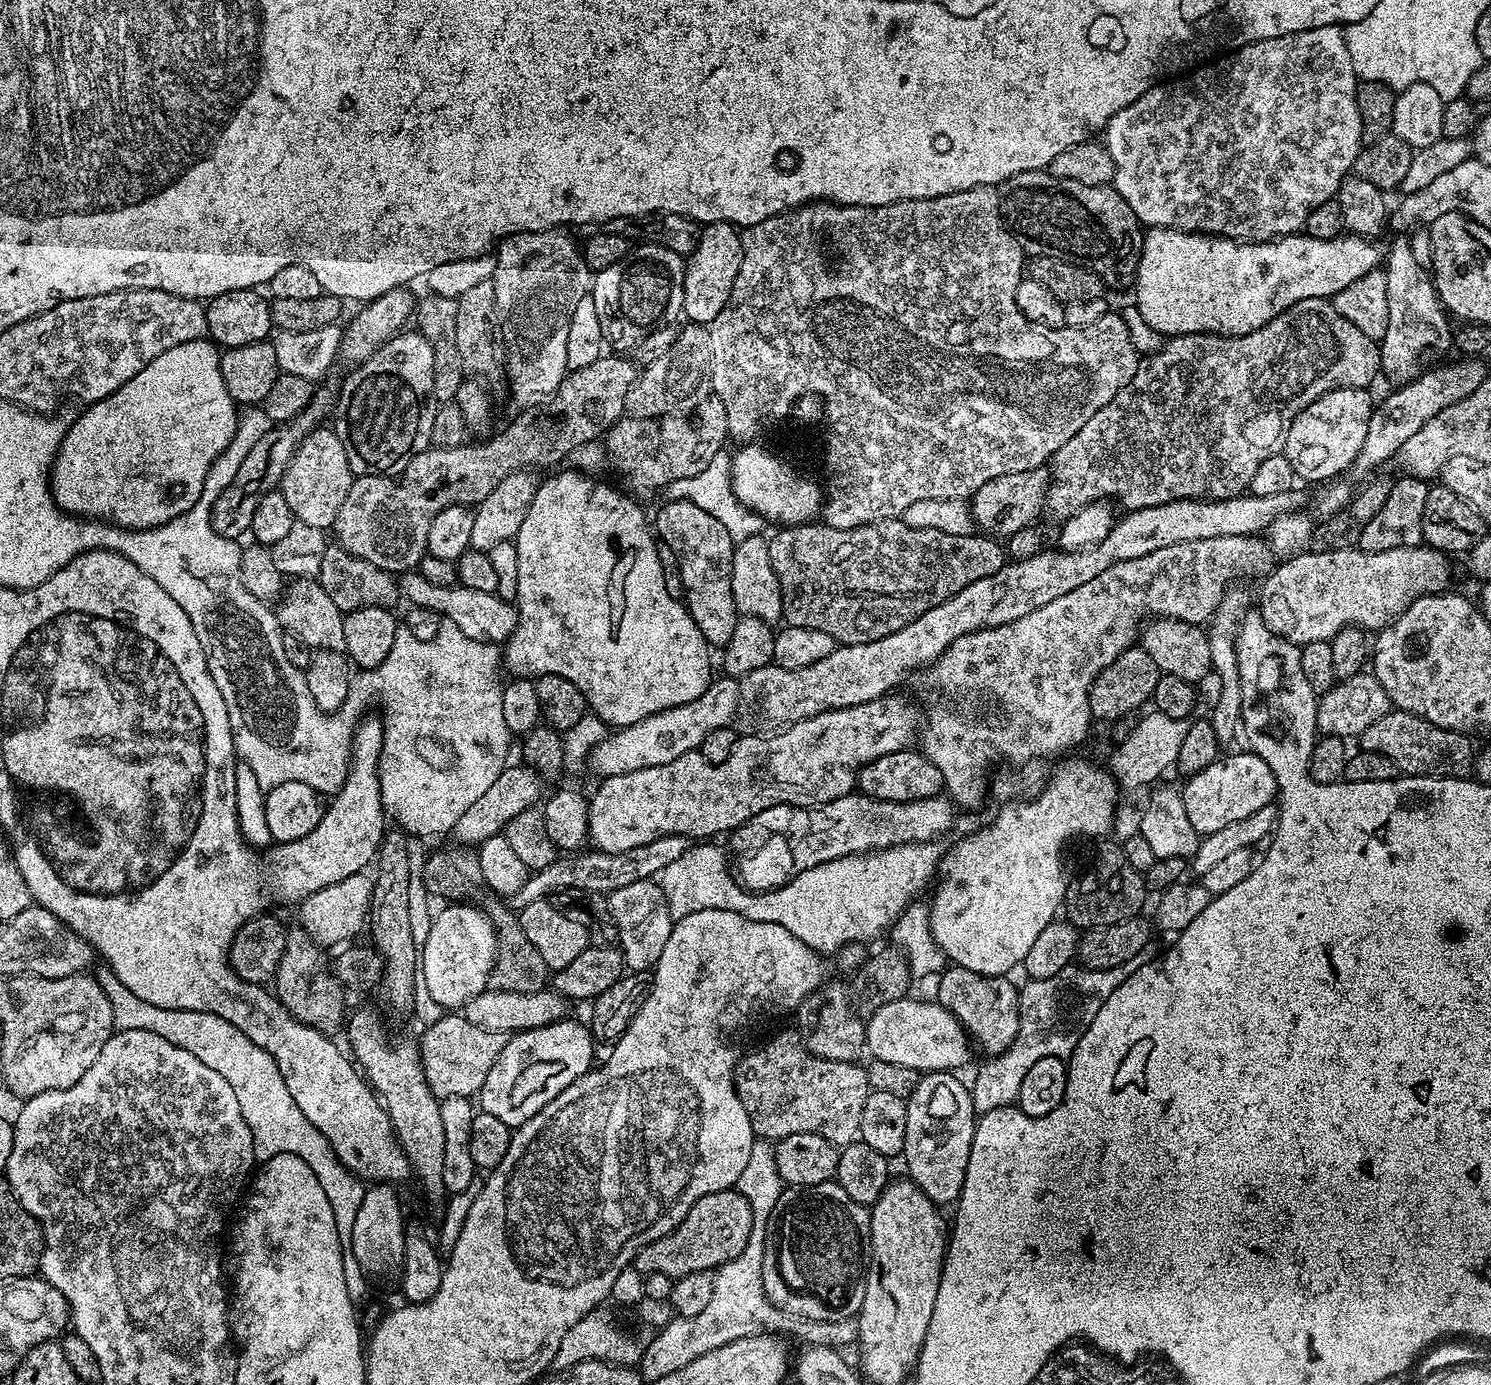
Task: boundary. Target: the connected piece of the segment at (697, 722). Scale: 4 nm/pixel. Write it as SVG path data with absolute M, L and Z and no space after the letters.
M1299 487L1286 490L1286 494L1269 494L1253 496L1241 494L1225 500L1175 500L1162 506L1149 508L1133 508L1117 519L1111 530L1096 544L1071 550L1045 550L1025 560L1005 562L998 574L990 574L986 578L978 578L978 582L970 582L957 596L946 602L926 610L910 626L902 626L902 630L894 630L894 634L886 634L886 638L878 638L874 642L861 644L842 644L836 647L822 662L814 662L810 666L802 666L798 670L786 670L777 664L767 664L758 670L750 670L745 676L725 675L724 680L713 679L702 698L694 698L694 702L686 702L682 706L667 708L661 712L642 718L642 722L634 722L625 728L617 728L611 734L591 745L592 753L588 756L588 764L597 772L597 777L607 778L618 774L630 774L634 770L646 770L650 766L666 766L666 762L674 762L674 758L682 758L687 752L699 749L702 738L710 734L710 730L732 728L738 734L771 734L781 728L789 728L792 724L802 722L806 718L814 718L831 708L849 708L865 704L871 700L879 700L896 688L915 668L923 669L930 666L958 638L971 632L980 632L983 628L1002 626L1006 622L1014 622L1018 618L1026 618L1038 606L1046 606L1046 602L1054 602L1054 598L1062 598L1062 594L1070 594L1070 590L1078 590L1090 582L1090 578L1098 578L1102 570L1110 570L1118 562L1130 562L1130 558L1142 558L1142 554L1154 554L1154 550L1162 550L1162 546L1174 546L1178 542L1198 542L1202 538L1222 538L1223 536L1254 536L1267 533L1268 528L1278 518L1291 512L1299 512L1305 507L1304 496Z

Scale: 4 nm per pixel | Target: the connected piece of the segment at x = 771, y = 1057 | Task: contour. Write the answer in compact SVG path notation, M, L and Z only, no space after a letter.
M799 1031L780 1032L768 1040L757 1052L743 1057L736 1066L736 1093L746 1106L753 1133L761 1141L775 1142L790 1134L818 1134L831 1144L851 1144L860 1135L862 1106L866 1106L869 1094L868 1070L863 1063L834 1062L818 1058L804 1045Z

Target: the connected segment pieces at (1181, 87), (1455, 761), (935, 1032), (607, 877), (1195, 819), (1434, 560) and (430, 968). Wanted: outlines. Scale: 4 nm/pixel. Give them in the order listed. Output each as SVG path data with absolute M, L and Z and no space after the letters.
M1331 24L1294 34L1282 34L1278 38L1266 38L1247 44L1224 55L1219 57L1221 60L1217 64L1205 63L1183 79L1176 78L1153 86L1149 92L1142 94L1142 98L1138 98L1138 102L1130 102L1126 110L1118 110L1118 114L1110 118L1108 127L1102 133L1102 140L1110 150L1110 158L1114 158L1112 184L1116 192L1122 194L1126 206L1134 210L1141 225L1148 228L1175 226L1183 232L1203 232L1209 236L1225 236L1227 240L1241 242L1279 240L1281 236L1303 233L1304 223L1310 214L1326 201L1336 199L1336 191L1353 171L1355 159L1365 143L1362 114L1358 114L1356 101L1358 77L1354 62L1350 62L1350 50L1346 50L1344 28L1339 24Z
M1390 710L1378 722L1366 726L1358 738L1358 744L1365 752L1386 754L1394 762L1397 773L1406 776L1459 776L1469 775L1474 764L1474 747L1467 735L1454 730L1434 726L1422 716L1409 712Z
M905 998L902 1000L895 1000L889 1004L881 1003L872 1012L872 1017L867 1017L866 1027L864 1033L866 1034L866 1052L872 1060L881 1060L882 1062L894 1062L898 1066L910 1066L915 1072L921 1074L927 1074L930 1072L952 1072L953 1070L960 1070L964 1063L972 1056L972 1048L974 1052L974 1044L970 1039L967 1028L961 1024L958 1017L954 1014L950 1014L950 1010L943 1008L935 999L929 998L929 1000L912 1000L913 998Z
M667 835L666 838L655 839L643 846L636 846L633 850L622 851L621 854L597 852L588 850L557 858L550 866L537 869L531 873L527 882L508 898L509 907L519 912L530 904L547 898L555 897L562 892L590 892L592 894L607 895L616 889L630 886L633 882L653 879L656 875L676 862L678 858L690 851L691 839L682 835Z
M1251 750L1243 751L1233 756L1221 755L1219 760L1210 762L1210 766L1183 781L1182 802L1186 806L1190 826L1194 826L1201 837L1214 834L1214 830L1222 830L1222 826L1230 826L1230 822L1247 818L1277 799L1276 775L1270 766L1266 766L1266 762Z
M1359 546L1329 552L1305 550L1289 555L1285 560L1288 560L1285 564L1277 563L1263 577L1258 615L1264 619L1269 630L1285 636L1292 644L1301 646L1323 640L1330 642L1334 634L1338 634L1338 630L1345 626L1379 630L1395 620L1397 614L1410 602L1445 591L1449 587L1448 579L1452 576L1452 568L1448 565L1449 557L1436 548L1427 546L1402 546L1398 550L1377 552L1364 552Z
M452 902L434 918L430 934L427 935L424 948L418 952L418 972L424 976L431 997L440 1003L445 1010L460 1010L469 1004L478 994L488 988L490 970L496 957L496 931L490 922L487 911L471 908L464 902Z

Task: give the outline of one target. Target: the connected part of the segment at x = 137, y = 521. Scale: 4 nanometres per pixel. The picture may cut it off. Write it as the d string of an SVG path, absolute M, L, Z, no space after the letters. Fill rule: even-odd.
M211 339L195 340L194 342L182 342L182 346L173 346L171 350L166 350L166 354L158 354L150 366L142 366L130 382L126 382L112 396L106 400L97 400L89 403L88 408L75 421L69 423L68 431L65 432L60 448L56 452L56 458L52 466L52 475L50 483L52 486L52 499L56 502L56 507L62 512L77 518L88 517L97 522L107 522L115 524L118 528L157 528L190 510L194 502L204 489L206 474L210 466L230 446L230 442L236 433L238 423L238 405L236 401L230 398L230 390L226 390L226 382L222 382L222 370L220 369L221 349L217 347Z

